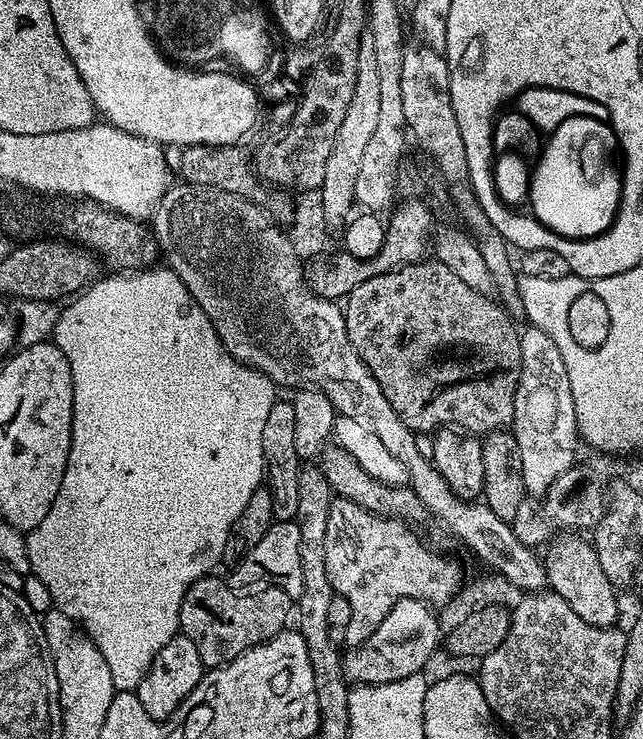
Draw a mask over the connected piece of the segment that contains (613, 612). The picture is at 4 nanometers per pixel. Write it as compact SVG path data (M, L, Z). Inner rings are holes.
M560 534L547 545L548 553L542 556L547 587L560 595L570 610L582 618L582 622L590 622L590 626L599 628L611 628L617 623L616 615L620 612L620 604L616 601L617 589L613 588L610 578L606 578L602 571L595 547L580 536L583 535Z

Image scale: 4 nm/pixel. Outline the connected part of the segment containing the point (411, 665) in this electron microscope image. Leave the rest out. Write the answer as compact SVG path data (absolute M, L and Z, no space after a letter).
M422 600L395 601L374 634L370 634L366 642L349 647L348 652L343 653L345 677L353 685L385 684L423 673L428 659L442 644L442 628L440 632L440 624L431 611L435 612Z

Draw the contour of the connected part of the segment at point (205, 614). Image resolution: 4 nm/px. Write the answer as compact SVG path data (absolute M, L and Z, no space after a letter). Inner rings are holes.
M209 574L190 586L182 598L180 607L180 632L194 646L198 646L198 658L202 658L205 669L218 668L229 664L234 658L241 656L247 648L258 646L279 632L285 631L288 615L293 615L294 600L277 588L261 587L252 590L249 596L240 596L237 589L224 584Z

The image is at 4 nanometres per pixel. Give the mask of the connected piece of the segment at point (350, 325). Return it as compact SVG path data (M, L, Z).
M425 258L418 264L407 264L401 268L395 268L386 274L378 274L378 278L366 278L362 286L354 286L354 290L346 297L346 303L342 308L346 322L346 334L358 358L366 362L378 386L382 386L382 394L386 394L390 406L394 406L398 418L402 418L402 422L410 431L417 434L423 434L423 432L432 434L438 428L455 426L469 434L487 434L507 429L511 425L515 414L515 391L518 390L520 376L520 332L512 325L515 324L513 317L509 316L499 303L494 300L492 302L490 299L492 298L483 292L470 290L470 286L466 286L466 282L462 282L462 278L458 278L458 274L450 270L450 266L440 263L436 258Z

